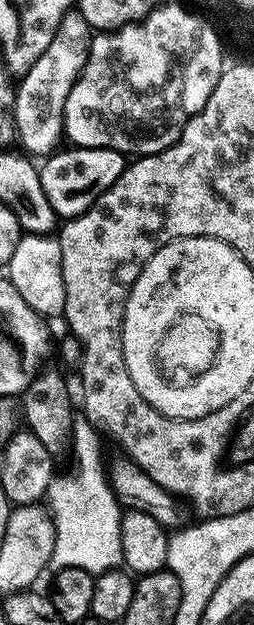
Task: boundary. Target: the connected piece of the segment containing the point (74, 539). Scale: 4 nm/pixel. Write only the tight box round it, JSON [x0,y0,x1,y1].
[47,453,123,575]

